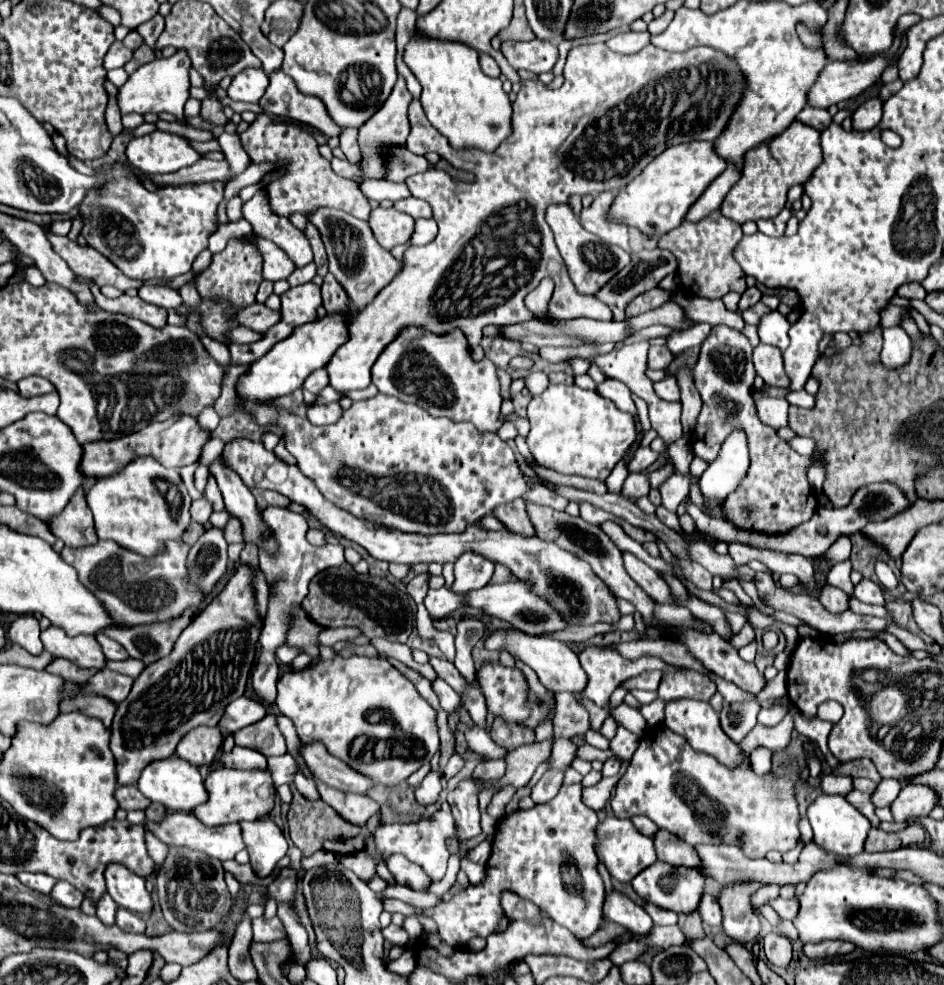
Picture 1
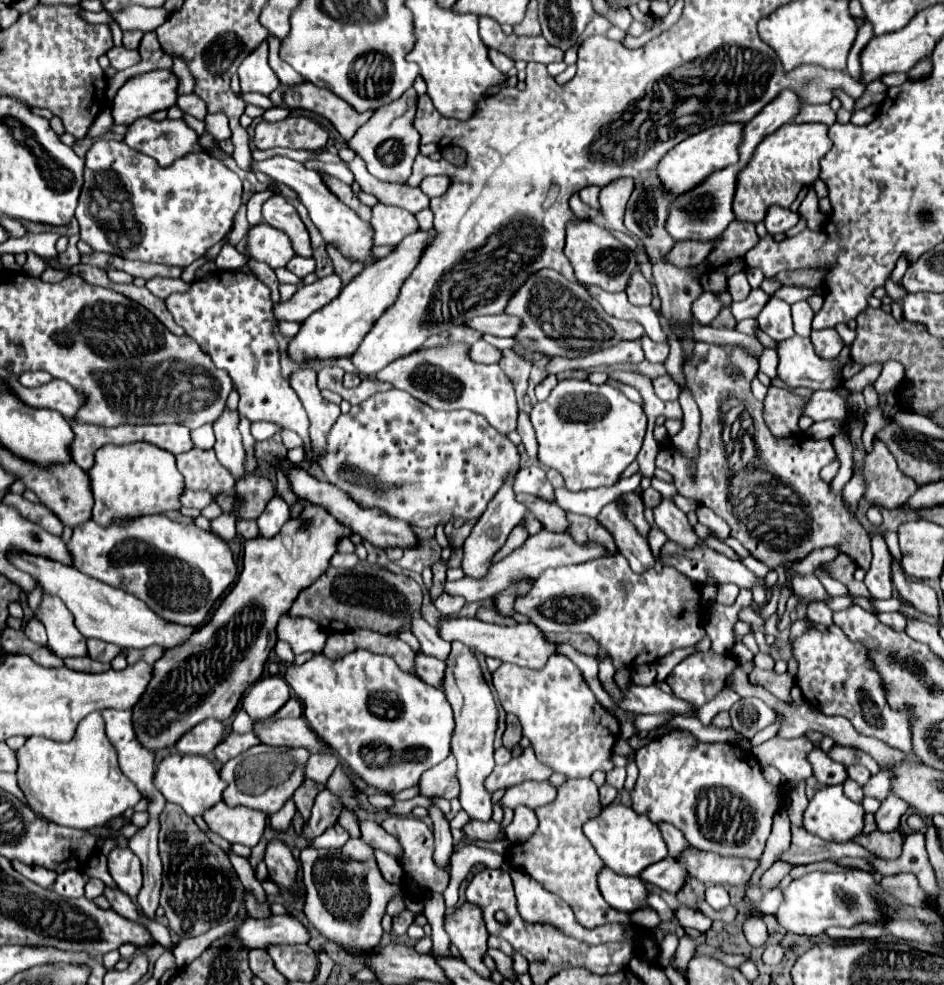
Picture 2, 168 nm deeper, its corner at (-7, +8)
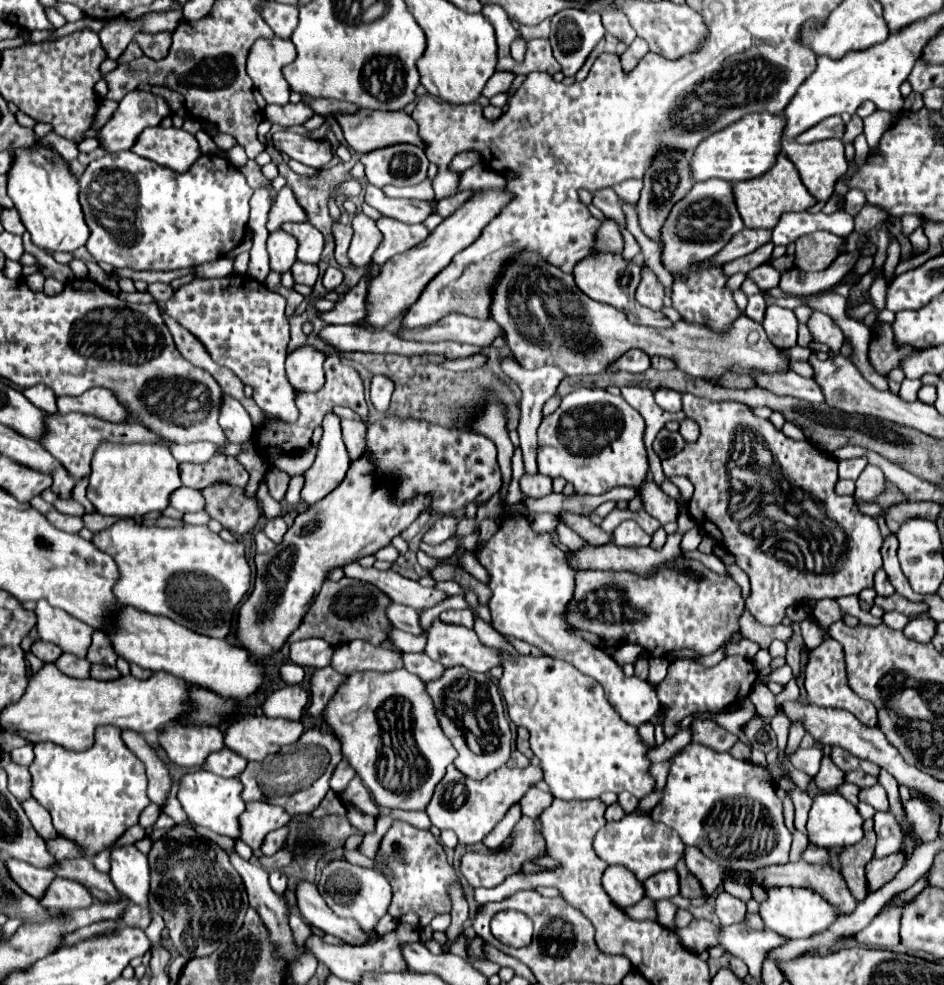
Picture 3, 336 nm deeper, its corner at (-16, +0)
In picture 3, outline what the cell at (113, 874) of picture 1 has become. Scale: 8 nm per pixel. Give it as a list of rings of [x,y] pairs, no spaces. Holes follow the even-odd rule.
[[[116,846],[110,850],[110,880],[116,890],[134,904],[144,904],[150,890],[150,868],[146,856],[136,846]]]

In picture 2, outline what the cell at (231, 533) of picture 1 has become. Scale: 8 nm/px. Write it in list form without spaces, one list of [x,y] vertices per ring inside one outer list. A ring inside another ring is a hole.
[[[237,520],[237,534],[243,538],[255,538],[259,536],[255,520]]]

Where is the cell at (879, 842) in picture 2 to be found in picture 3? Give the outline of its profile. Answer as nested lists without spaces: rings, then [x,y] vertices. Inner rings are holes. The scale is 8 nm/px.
[[[900,852],[880,858],[880,860],[870,860],[866,864],[868,892],[874,892],[874,890],[882,888],[884,884],[888,884],[902,870],[902,864],[904,864],[904,856]]]

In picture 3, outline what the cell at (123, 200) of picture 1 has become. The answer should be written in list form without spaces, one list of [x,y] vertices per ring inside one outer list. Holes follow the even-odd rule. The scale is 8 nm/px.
[[[134,152],[106,154],[88,164],[78,178],[80,204],[90,228],[88,252],[98,262],[132,270],[178,270],[212,262],[234,250],[246,234],[250,198],[254,190],[246,184],[242,172],[218,154],[202,154],[188,172],[172,172]]]

